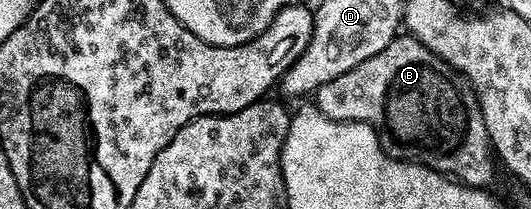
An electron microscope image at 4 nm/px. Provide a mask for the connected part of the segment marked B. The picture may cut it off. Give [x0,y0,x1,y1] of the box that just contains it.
[314,34,498,189]

